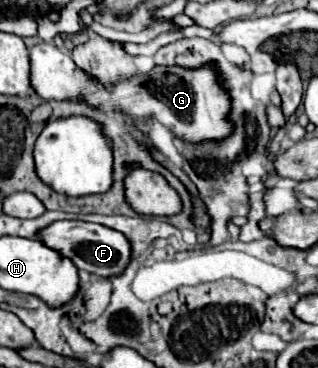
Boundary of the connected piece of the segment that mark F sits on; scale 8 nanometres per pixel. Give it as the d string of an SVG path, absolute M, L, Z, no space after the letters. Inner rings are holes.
M80 220L52 222L38 232L38 238L48 248L70 258L76 268L86 270L90 274L114 276L114 274L120 274L126 268L126 264L130 262L130 244L124 238L124 234L104 228L102 224L90 224L90 222L80 222Z

